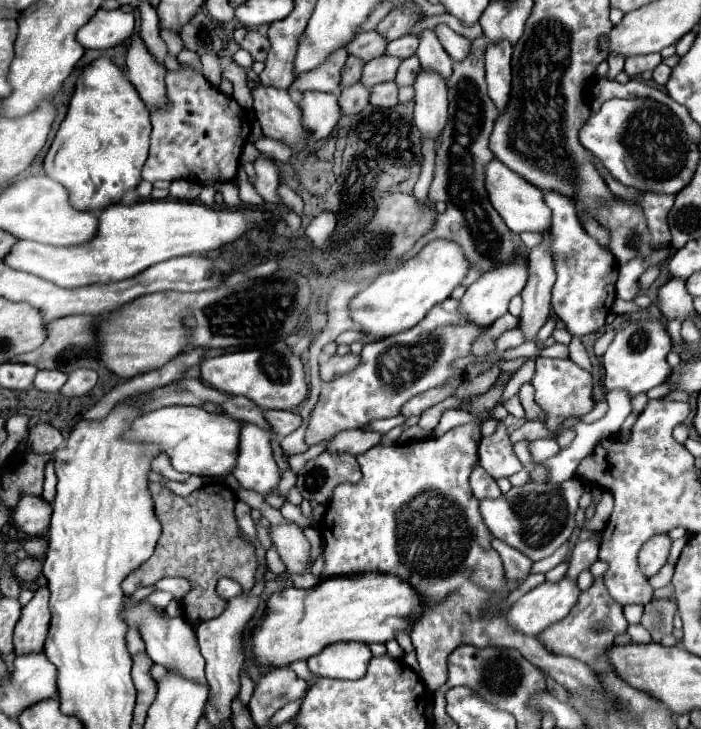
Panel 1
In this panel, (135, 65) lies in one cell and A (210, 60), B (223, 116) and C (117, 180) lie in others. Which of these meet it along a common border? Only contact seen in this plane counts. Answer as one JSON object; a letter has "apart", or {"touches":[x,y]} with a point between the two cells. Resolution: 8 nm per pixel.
{"A":"apart","B":{"touches":[166,94]},"C":{"touches":[136,91]}}

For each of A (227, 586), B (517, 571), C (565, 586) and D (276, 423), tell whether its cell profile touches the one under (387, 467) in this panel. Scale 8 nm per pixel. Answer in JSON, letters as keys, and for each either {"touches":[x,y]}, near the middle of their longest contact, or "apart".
{"A":"apart","B":{"touches":[499,557]},"C":{"touches":[516,629]},"D":"apart"}

